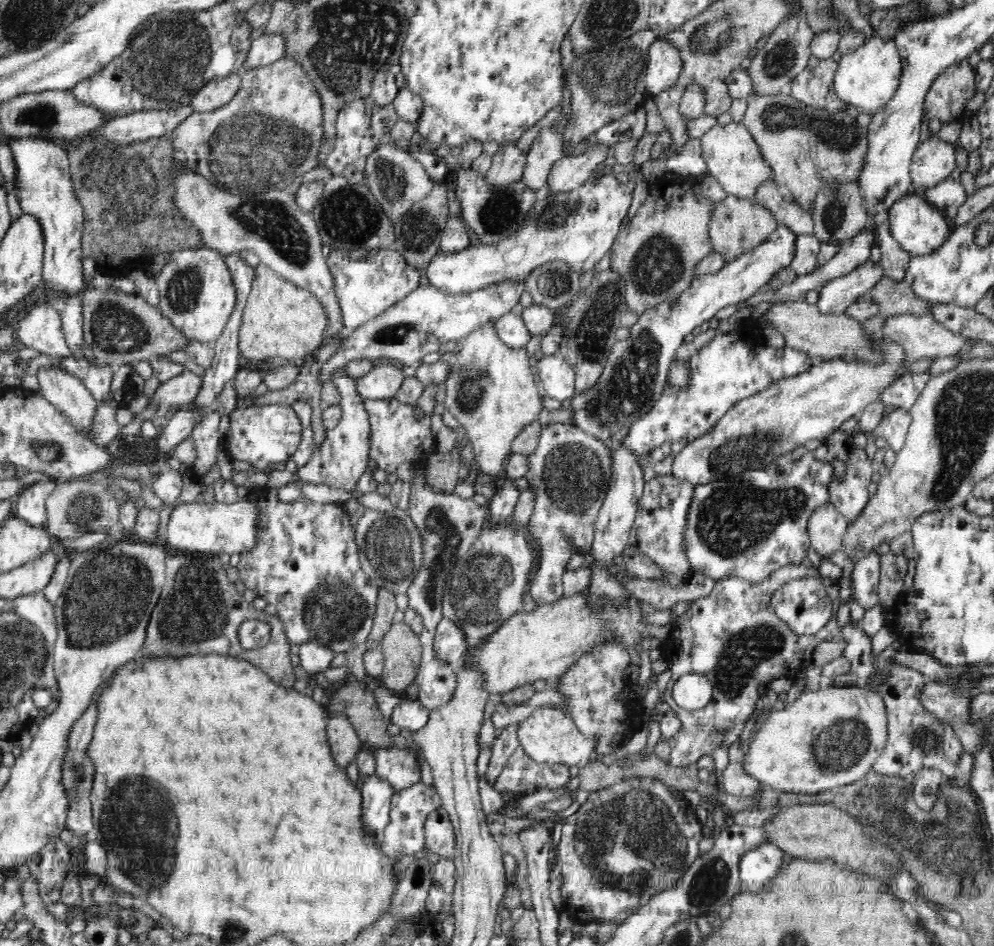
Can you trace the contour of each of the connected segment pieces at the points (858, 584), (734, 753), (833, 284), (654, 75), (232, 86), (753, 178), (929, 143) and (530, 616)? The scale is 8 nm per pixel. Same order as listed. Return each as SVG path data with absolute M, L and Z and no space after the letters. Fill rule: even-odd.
M876 551L855 561L852 572L854 594L857 602L868 609L878 598L878 586L880 584L880 570L882 570L881 555Z
M737 739L729 747L730 754L730 766L722 773L722 790L728 794L728 796L734 796L736 800L742 800L742 798L756 798L760 796L762 792L762 784L758 784L756 780L750 780L746 778L744 770L741 767L741 758L744 756L744 748L740 747L740 739ZM748 786L748 790L752 790L750 796L742 796L744 788Z
M866 260L844 276L825 282L818 292L818 307L824 312L846 313L874 291L887 277L886 270L878 261Z
M664 39L650 46L645 67L645 89L649 97L674 86L682 70L680 51Z
M229 74L217 79L212 79L188 101L187 106L192 112L208 112L226 104L238 91L240 77Z
M731 120L728 124L714 126L700 139L701 155L708 165L708 175L714 177L730 197L742 201L756 200L760 188L773 182L774 167L770 166L765 152L743 121Z
M932 134L929 140L919 143L909 166L910 192L923 196L950 177L956 170L956 149Z
M586 589L570 596L563 595L560 600L537 606L530 612L518 611L512 618L506 620L497 632L494 632L473 660L474 663L487 670L489 691L493 694L503 695L510 690L526 684L533 684L538 680L560 679L584 656L594 654L600 647L613 644L623 648L630 654L629 656L634 656L634 652L638 652L640 642L646 638L660 640L665 645L671 633L671 623L660 626L660 624L646 622L646 618L648 618L648 614L646 614L644 606L635 597L630 595L614 597L612 593L602 592L597 599L594 599L593 592Z

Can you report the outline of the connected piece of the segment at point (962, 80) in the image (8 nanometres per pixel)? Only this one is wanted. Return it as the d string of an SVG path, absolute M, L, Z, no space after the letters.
M968 58L959 60L934 80L926 96L925 116L938 119L943 125L962 122L976 115L968 108L978 91L976 69Z

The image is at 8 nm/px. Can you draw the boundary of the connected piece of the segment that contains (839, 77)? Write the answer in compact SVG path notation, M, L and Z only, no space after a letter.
M872 37L854 52L842 55L838 64L834 77L836 94L847 106L854 106L860 113L878 114L892 100L901 83L902 54L891 38Z

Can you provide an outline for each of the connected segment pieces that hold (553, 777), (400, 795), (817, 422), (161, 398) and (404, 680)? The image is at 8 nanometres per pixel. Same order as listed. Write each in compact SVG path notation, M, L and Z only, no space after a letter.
M522 744L512 752L490 784L500 796L518 799L538 792L562 790L570 780L568 763L532 759Z
M414 784L406 790L395 790L390 802L388 825L385 827L382 845L390 856L398 858L406 854L421 855L425 847L424 820L430 812L441 808L441 796L434 785Z
M891 344L890 364L881 368L846 364L843 360L816 362L808 372L790 380L782 380L756 396L733 404L705 433L687 443L677 455L673 454L671 476L690 482L693 486L709 484L721 478L734 478L745 470L762 467L766 461L771 461L775 456L798 445L804 445L810 439L819 438L824 441L830 434L839 431L843 421L858 414L864 405L878 399L877 392L882 385L894 381L899 364L904 362L901 349L898 344Z
M188 370L161 382L156 391L149 395L148 402L167 408L171 404L185 407L190 404L199 386L200 377Z
M402 619L390 625L380 649L384 655L383 685L403 696L406 687L415 683L421 663L423 650L420 636Z

